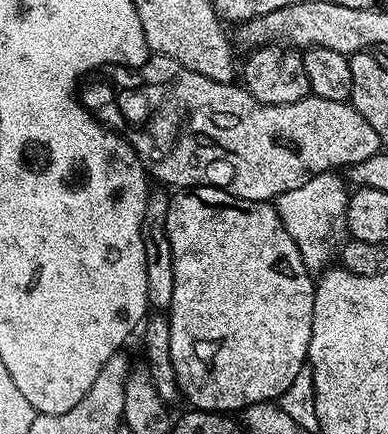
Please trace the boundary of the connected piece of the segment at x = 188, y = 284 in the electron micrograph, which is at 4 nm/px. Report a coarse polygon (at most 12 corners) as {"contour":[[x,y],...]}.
{"contour":[[179,189],[172,361],[195,409],[278,400],[316,280],[274,206]]}

